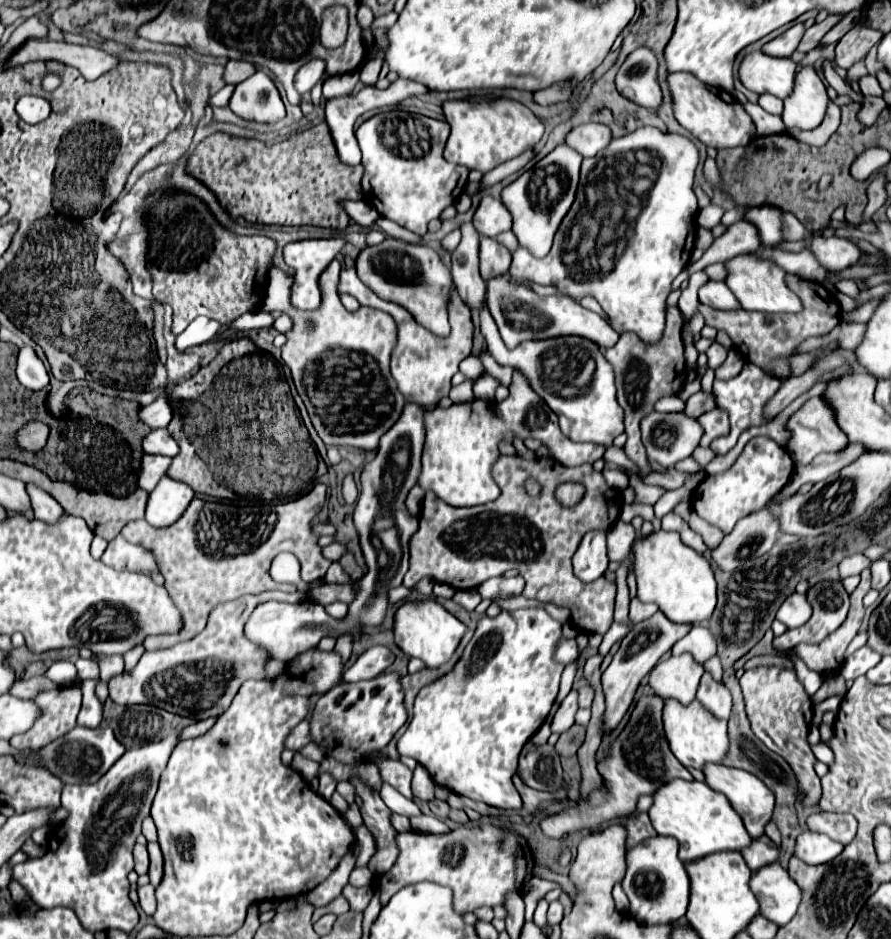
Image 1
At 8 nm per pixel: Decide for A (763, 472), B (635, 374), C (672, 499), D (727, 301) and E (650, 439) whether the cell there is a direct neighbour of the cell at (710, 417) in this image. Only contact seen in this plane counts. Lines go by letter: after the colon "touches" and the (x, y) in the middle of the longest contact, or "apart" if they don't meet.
A: apart
B: apart
C: apart
D: apart
E: touches (702, 429)

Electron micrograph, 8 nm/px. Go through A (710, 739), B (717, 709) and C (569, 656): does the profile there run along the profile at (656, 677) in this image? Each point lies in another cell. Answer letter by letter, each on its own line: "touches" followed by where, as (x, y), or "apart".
A: touches (679, 700)
B: touches (697, 685)
C: apart

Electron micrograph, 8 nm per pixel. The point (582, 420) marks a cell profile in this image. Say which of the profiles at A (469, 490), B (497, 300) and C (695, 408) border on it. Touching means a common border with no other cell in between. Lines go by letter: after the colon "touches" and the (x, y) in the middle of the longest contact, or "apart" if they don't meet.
A: touches (557, 416)
B: touches (532, 339)
C: apart

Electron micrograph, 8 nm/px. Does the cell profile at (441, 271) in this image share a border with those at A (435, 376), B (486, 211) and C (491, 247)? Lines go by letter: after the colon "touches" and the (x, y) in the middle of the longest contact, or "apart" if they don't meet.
A: touches (408, 310)
B: apart
C: apart

